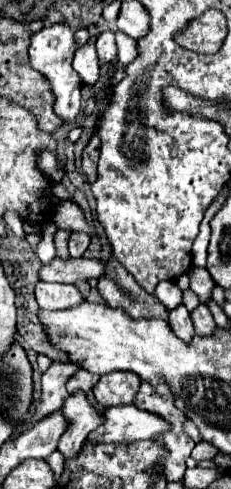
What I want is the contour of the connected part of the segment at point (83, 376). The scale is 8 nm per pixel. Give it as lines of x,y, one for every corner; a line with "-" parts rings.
78,370
78,374
74,374
74,376
70,378
70,382
66,384
66,388
68,388
70,394
72,394
74,390
90,392
92,386
94,386
98,380
100,380
98,374
92,374
92,372
88,372
88,370

